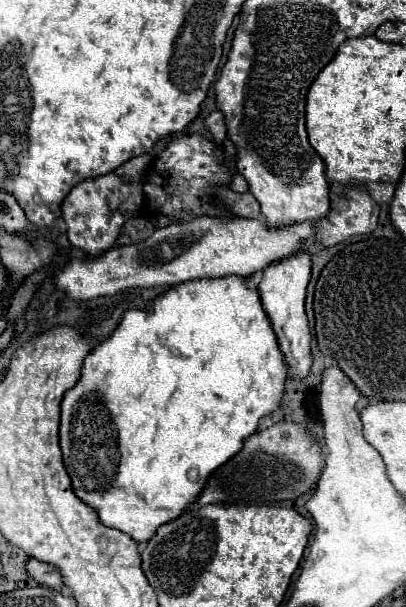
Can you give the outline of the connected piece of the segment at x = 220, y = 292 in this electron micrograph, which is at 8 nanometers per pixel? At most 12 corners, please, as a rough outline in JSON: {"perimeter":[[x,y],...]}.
{"perimeter":[[249,277],[123,313],[61,403],[73,491],[147,541],[285,395]]}

